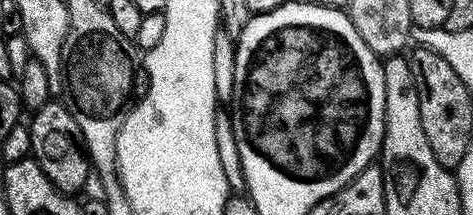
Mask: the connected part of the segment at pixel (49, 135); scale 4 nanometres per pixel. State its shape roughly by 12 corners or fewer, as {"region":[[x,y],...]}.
{"region":[[51,100],[29,121],[31,155],[75,195],[92,165],[75,116]]}

